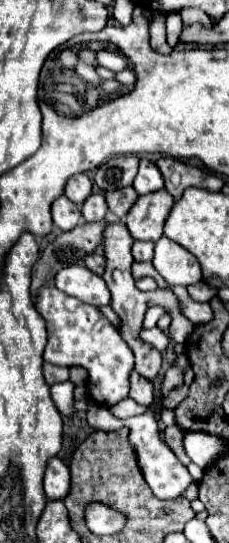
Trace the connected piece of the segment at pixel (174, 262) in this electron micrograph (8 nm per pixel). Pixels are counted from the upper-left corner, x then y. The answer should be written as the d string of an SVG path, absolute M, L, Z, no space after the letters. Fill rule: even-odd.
M167 236L155 244L153 264L169 286L191 286L201 280L201 266L197 258Z

